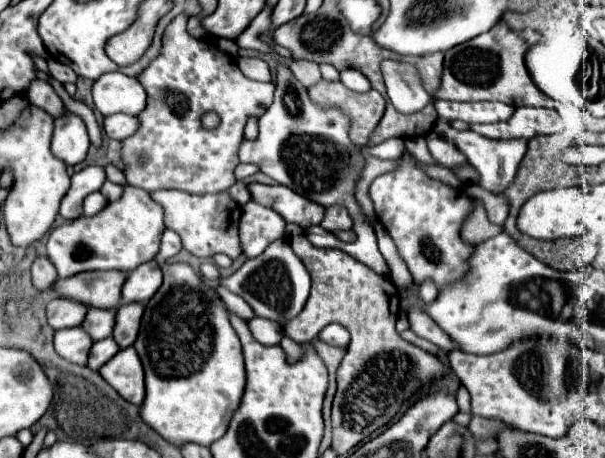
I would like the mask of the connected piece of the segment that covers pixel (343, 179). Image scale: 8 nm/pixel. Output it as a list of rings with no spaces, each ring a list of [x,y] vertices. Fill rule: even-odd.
[[[283,63],[277,65],[277,81],[275,81],[275,101],[265,111],[265,115],[259,119],[259,137],[255,141],[243,141],[239,149],[241,163],[255,163],[261,167],[265,175],[269,175],[273,181],[293,189],[295,193],[319,201],[321,205],[343,205],[351,219],[355,221],[357,241],[355,243],[343,243],[340,247],[338,239],[332,233],[323,229],[320,225],[311,226],[305,230],[305,234],[312,244],[320,248],[336,248],[347,251],[357,261],[371,267],[377,275],[389,277],[389,265],[385,263],[383,255],[377,249],[377,237],[373,233],[371,223],[367,223],[367,217],[361,209],[361,205],[355,199],[355,187],[361,179],[365,157],[379,157],[379,159],[393,159],[403,155],[403,141],[401,139],[387,139],[373,147],[359,147],[349,139],[349,115],[343,113],[339,107],[319,107],[311,101],[307,95],[307,89],[295,81],[291,69]]]

